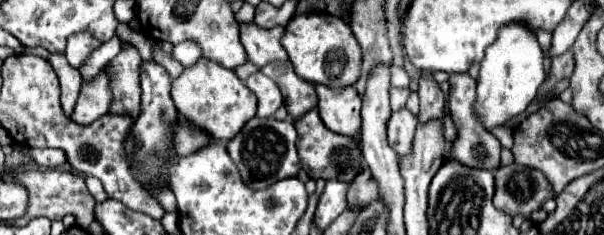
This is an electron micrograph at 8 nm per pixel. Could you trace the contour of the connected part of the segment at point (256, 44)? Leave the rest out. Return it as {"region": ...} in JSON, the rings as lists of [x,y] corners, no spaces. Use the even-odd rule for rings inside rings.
{"region":[[[241,23],[241,43],[247,51],[247,57],[251,63],[255,63],[259,69],[271,61],[283,61],[287,59],[285,49],[281,47],[281,35],[283,27],[275,25],[273,29],[261,29],[257,23]]]}

